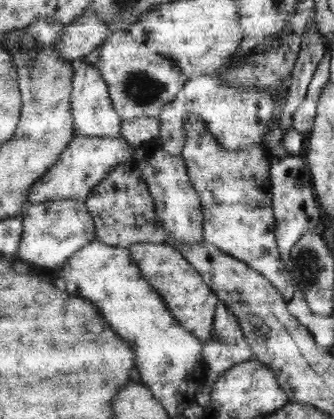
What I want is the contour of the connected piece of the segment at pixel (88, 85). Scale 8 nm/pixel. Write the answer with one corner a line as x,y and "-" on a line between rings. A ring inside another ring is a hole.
82,59
74,64
74,76
72,79
71,114
73,114
73,135
89,137
122,137
122,119
115,111
111,96
107,89
107,82
99,73
99,68

